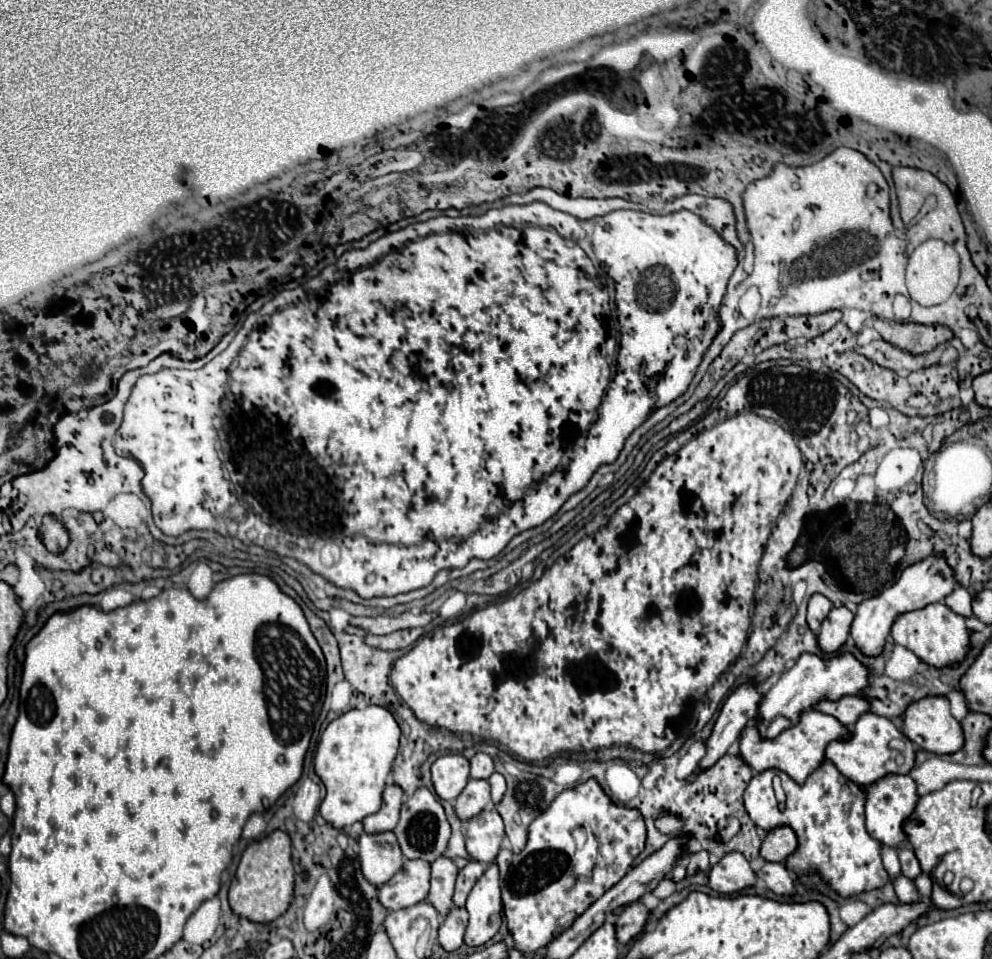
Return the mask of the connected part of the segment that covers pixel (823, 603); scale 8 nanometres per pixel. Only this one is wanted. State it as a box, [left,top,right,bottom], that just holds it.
[807,593,833,633]

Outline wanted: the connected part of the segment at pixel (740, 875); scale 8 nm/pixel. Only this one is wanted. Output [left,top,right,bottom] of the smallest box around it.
[709,853,755,893]

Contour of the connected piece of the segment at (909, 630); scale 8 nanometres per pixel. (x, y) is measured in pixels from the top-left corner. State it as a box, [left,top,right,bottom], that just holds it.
[891,603,969,665]

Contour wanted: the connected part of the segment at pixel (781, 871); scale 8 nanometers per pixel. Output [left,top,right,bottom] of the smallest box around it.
[757,861,795,895]

